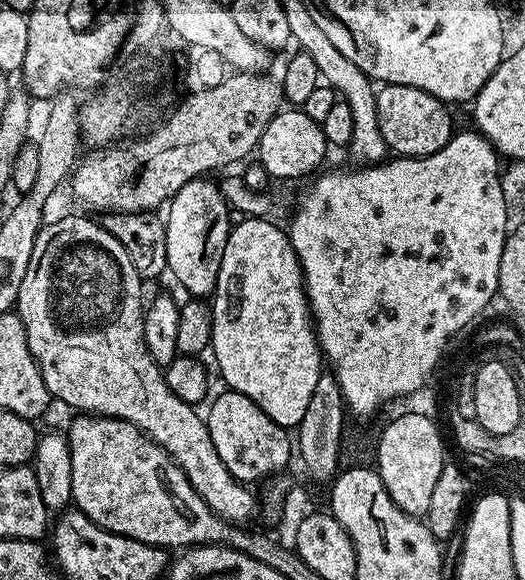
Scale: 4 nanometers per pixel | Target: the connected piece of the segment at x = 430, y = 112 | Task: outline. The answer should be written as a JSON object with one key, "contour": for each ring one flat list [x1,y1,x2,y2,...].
{"contour":[[386,83,376,88,375,113,379,117,379,133,383,133,383,141,390,152,401,157,430,155,455,134,453,119,449,116,450,108,418,87,411,85,395,85]]}

